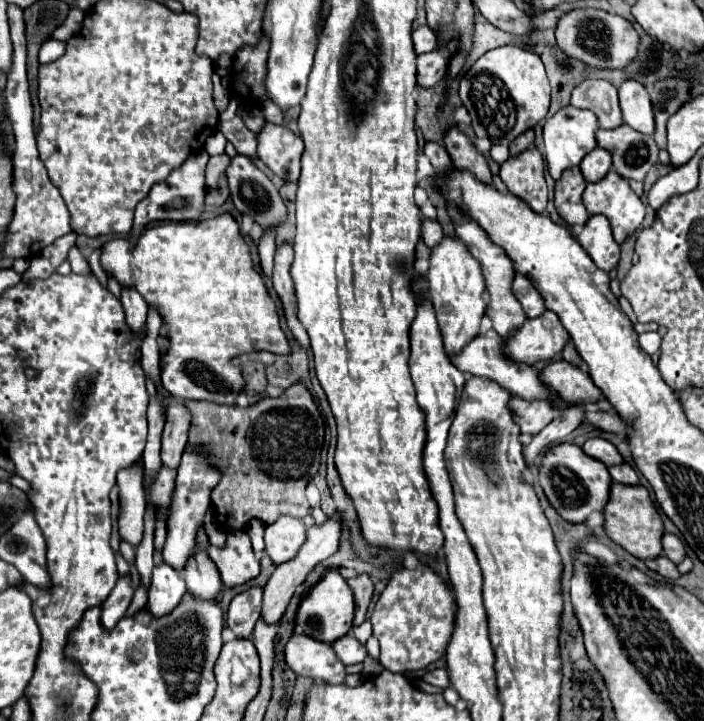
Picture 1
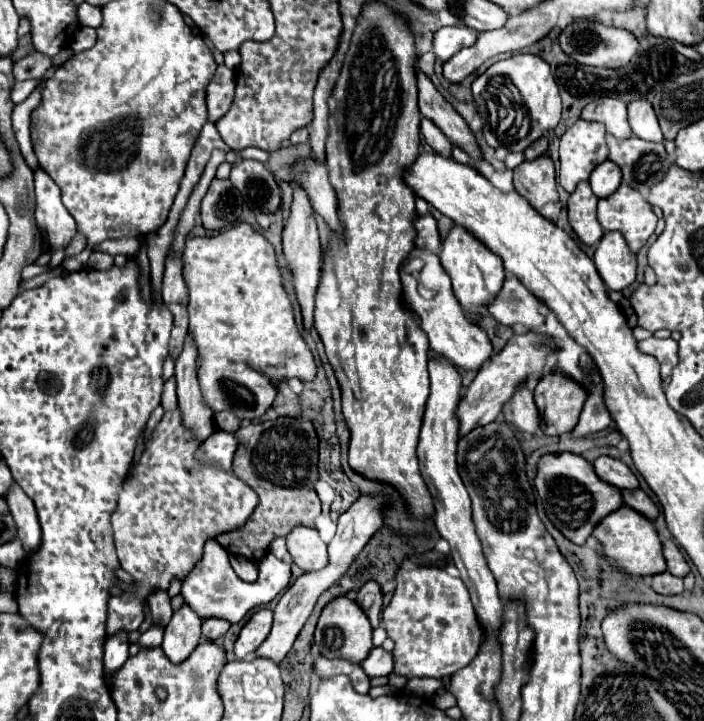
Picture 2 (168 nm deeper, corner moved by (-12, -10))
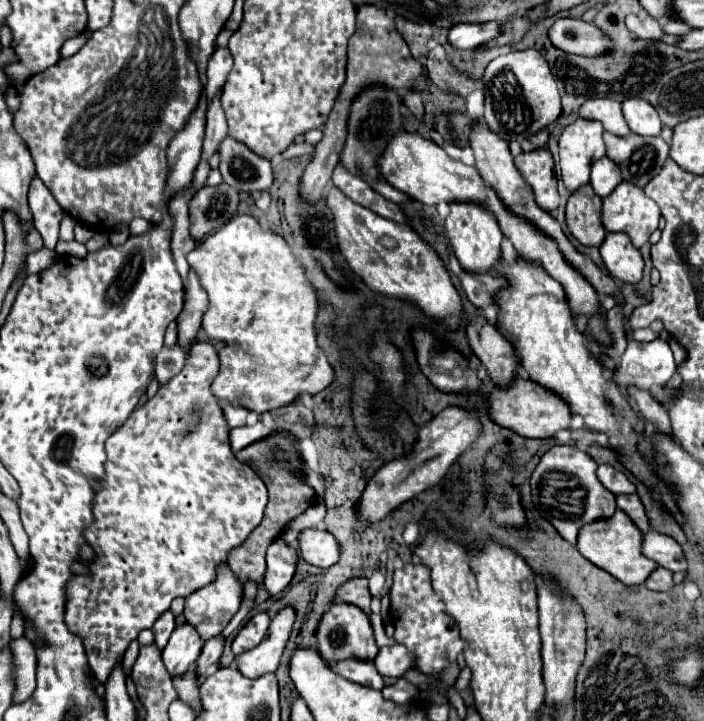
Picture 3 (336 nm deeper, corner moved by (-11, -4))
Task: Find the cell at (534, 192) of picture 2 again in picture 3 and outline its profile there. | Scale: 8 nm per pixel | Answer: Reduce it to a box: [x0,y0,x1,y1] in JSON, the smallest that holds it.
[515,149,559,211]

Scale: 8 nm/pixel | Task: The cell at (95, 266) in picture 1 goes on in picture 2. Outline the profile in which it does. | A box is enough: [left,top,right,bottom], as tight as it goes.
[88,251,114,269]

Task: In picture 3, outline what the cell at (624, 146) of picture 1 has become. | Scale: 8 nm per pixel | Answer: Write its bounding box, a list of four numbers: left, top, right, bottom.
[603,131,669,189]

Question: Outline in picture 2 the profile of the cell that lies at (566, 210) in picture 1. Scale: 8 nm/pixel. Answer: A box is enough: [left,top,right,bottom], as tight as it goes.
[568,181,604,245]

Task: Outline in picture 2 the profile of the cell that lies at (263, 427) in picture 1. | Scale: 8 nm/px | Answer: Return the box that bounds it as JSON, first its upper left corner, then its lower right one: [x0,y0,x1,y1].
[218,417,320,561]

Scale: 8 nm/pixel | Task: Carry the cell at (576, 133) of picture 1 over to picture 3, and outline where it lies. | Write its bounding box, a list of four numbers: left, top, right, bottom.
[559,119,605,191]

